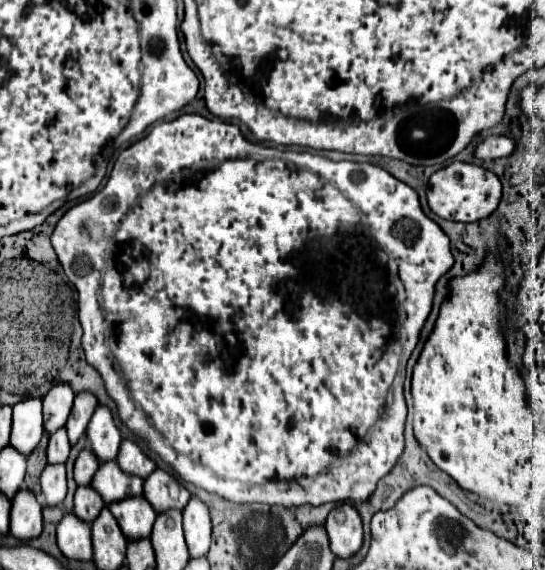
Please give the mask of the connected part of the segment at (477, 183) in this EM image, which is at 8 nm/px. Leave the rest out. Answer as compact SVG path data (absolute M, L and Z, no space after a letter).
M454 161L448 167L438 169L432 173L430 183L428 183L428 205L430 209L450 221L478 221L488 217L500 203L502 195L502 183L496 173L490 169L476 165L476 163L464 163L464 161Z

